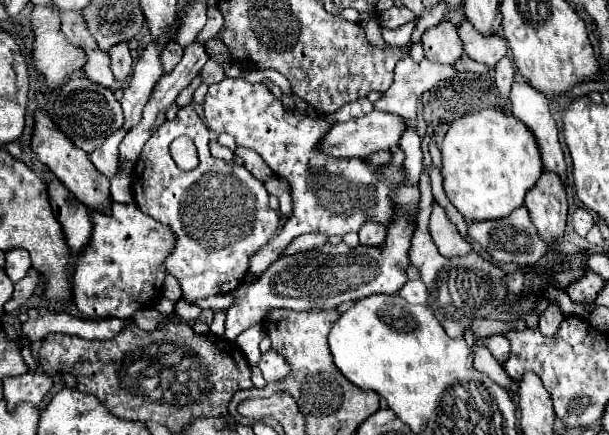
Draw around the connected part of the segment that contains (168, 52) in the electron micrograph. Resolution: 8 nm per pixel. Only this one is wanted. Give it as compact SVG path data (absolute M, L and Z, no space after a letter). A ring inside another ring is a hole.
M170 41L170 45L166 45L166 49L162 49L162 69L164 73L172 73L174 67L180 63L182 59L182 47L176 45L174 41Z

